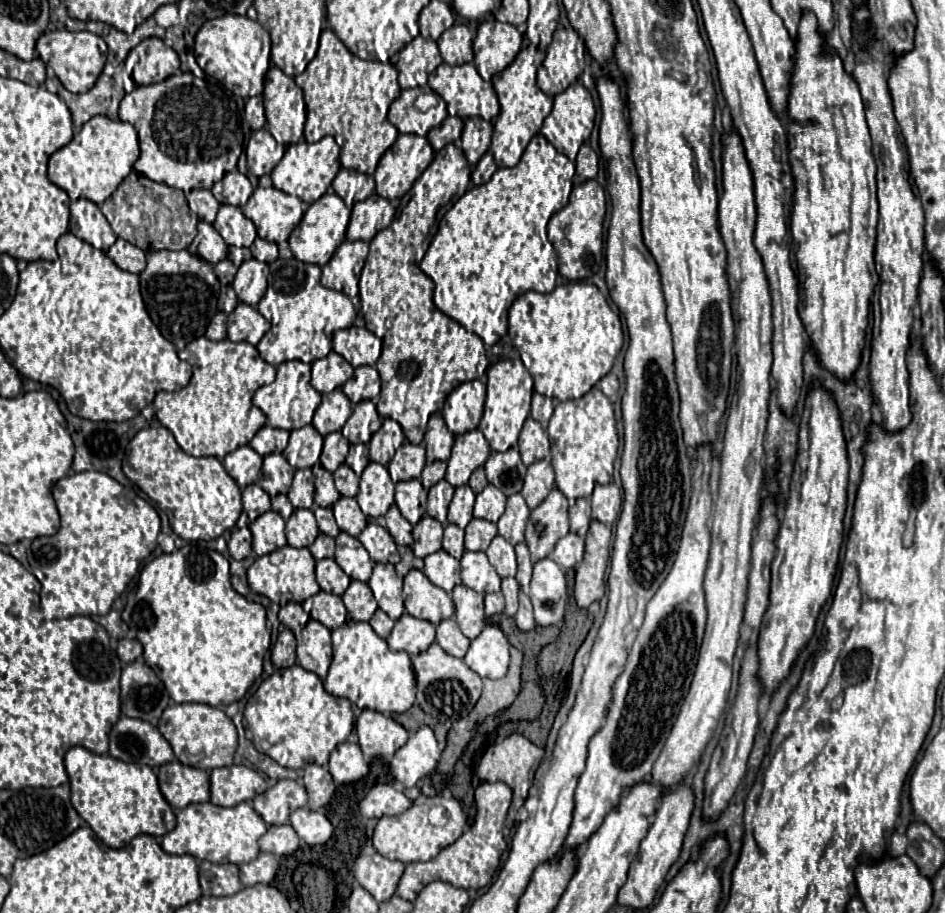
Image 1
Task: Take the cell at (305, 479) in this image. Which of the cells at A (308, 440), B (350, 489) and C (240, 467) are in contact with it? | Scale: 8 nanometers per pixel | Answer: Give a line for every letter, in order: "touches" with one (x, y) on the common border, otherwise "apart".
A: touches (302, 468)
B: apart
C: apart

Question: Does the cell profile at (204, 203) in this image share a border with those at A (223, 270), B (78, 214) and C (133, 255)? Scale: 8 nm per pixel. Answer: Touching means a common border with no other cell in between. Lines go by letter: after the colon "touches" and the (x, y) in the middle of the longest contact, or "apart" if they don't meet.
A: apart
B: apart
C: apart

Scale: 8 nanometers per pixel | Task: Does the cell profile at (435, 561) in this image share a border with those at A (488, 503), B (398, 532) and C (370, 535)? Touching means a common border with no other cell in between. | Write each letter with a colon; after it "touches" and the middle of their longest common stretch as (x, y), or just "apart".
A: apart
B: apart
C: apart

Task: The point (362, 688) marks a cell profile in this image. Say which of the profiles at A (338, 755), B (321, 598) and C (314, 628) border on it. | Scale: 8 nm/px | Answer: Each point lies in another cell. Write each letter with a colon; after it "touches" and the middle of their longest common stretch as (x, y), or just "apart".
A: apart
B: touches (341, 625)
C: touches (332, 654)

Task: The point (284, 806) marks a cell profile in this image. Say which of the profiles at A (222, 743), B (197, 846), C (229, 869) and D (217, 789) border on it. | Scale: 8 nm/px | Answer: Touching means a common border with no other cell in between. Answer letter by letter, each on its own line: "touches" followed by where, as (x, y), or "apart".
A: apart
B: touches (258, 813)
C: apart
D: touches (260, 793)

